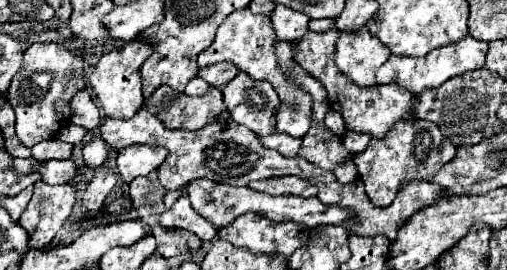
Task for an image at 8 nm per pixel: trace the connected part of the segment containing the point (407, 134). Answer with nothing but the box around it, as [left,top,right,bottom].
[354,120,456,206]

